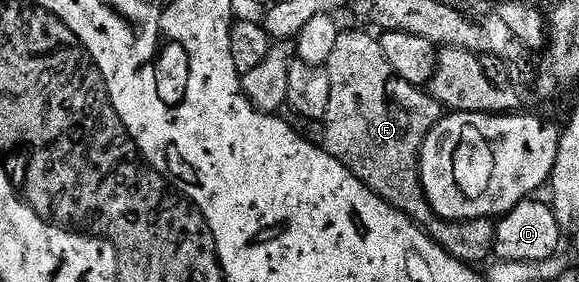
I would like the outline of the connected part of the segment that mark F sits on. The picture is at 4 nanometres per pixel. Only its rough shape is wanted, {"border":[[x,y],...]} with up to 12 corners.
{"border":[[369,30],[324,64],[325,151],[453,259],[485,264],[495,220],[440,219],[418,162],[442,104]]}

